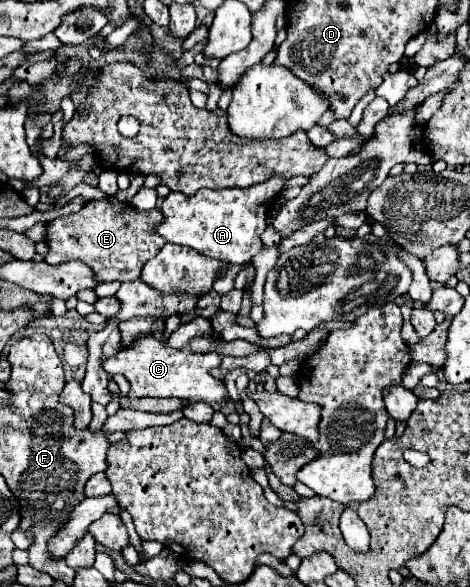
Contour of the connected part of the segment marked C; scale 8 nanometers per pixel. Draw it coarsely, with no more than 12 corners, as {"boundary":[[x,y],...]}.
{"boundary":[[152,334],[102,362],[130,398],[224,404],[216,352],[174,350]]}

